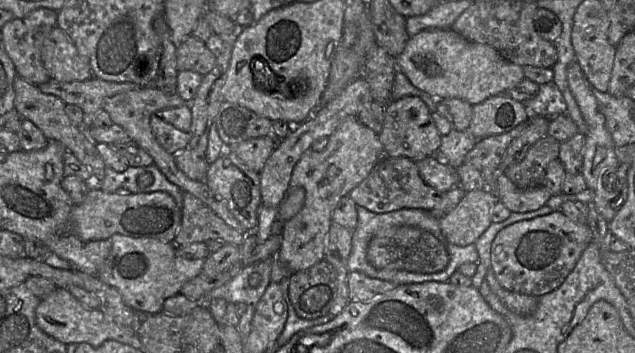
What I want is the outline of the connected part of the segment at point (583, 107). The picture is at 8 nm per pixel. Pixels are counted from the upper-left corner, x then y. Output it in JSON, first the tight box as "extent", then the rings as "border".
{"extent":[567,60,619,194],"border":[[[577,60],[569,65],[567,69],[567,80],[569,89],[575,98],[586,123],[586,132],[581,133],[584,135],[584,160],[581,174],[584,177],[587,188],[594,194],[597,190],[599,190],[599,184],[597,181],[602,173],[604,173],[602,170],[603,168],[609,168],[607,169],[607,173],[609,175],[608,177],[613,185],[618,187],[618,179],[615,171],[619,165],[619,161],[615,155],[615,146],[609,132],[605,127],[605,117],[599,111],[596,100],[592,95],[591,91],[593,90],[593,87],[586,79]]]}

